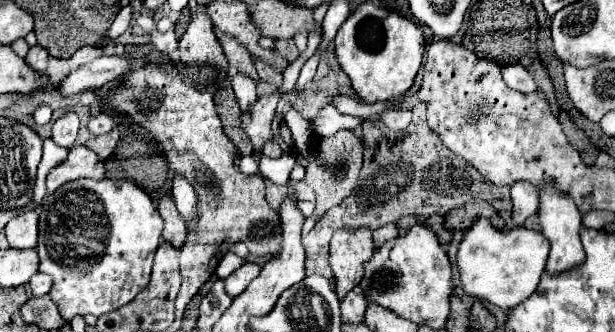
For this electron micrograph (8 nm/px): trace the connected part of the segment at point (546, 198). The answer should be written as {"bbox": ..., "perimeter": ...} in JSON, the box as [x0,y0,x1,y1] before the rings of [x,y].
{"bbox":[539,184,585,274],"perimeter":[[[549,184],[545,188],[539,188],[539,192],[541,192],[541,208],[539,208],[541,232],[545,232],[545,236],[549,236],[549,242],[551,242],[547,272],[549,274],[561,274],[565,270],[581,266],[581,262],[585,262],[585,250],[583,250],[581,238],[579,238],[581,212],[573,204],[573,200],[569,200],[569,196],[557,196],[549,188]]]}

